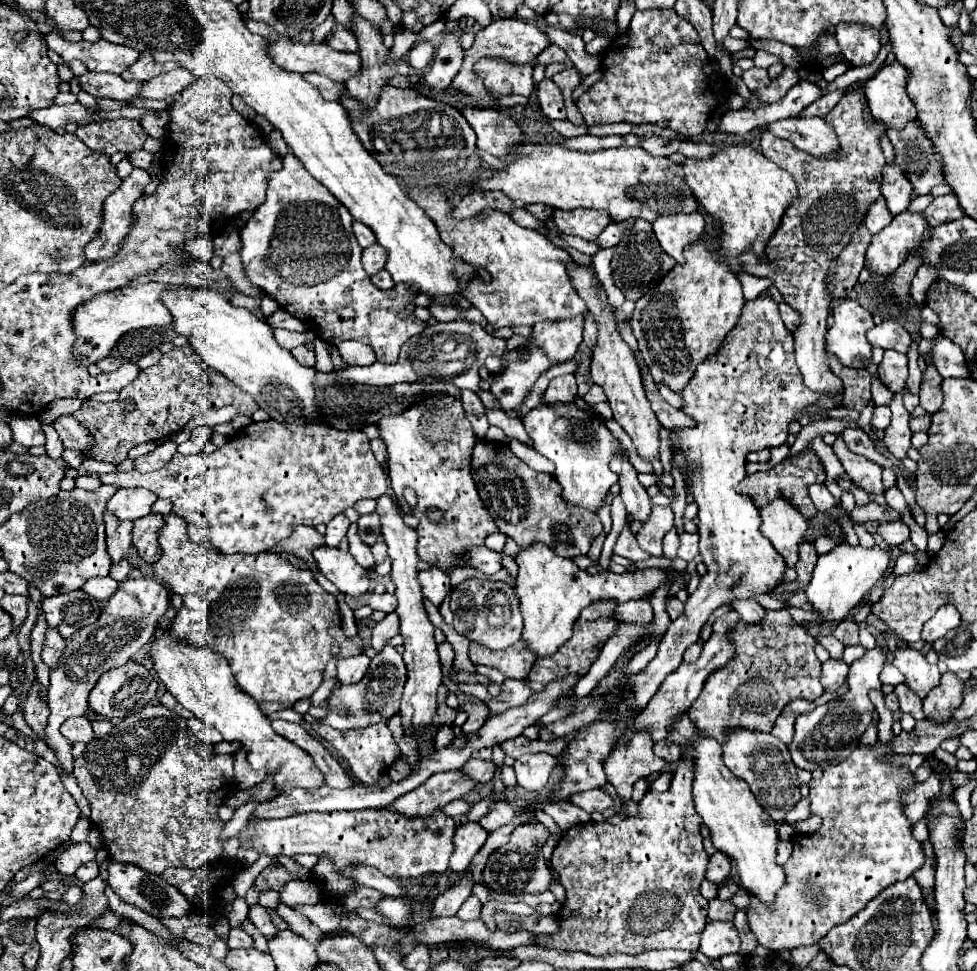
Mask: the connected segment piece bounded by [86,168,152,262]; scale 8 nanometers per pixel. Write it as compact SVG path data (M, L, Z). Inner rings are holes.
M134 168L130 176L122 180L122 186L112 192L104 202L104 224L100 226L98 238L86 246L86 260L106 260L120 252L120 244L128 238L132 230L134 216L132 216L132 202L136 202L144 186L150 182L150 174L142 168Z

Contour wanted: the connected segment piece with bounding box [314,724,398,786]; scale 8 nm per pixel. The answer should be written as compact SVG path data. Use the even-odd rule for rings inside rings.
M374 724L374 726L368 726L368 728L358 728L358 730L348 730L348 732L340 732L340 730L334 730L334 728L324 728L324 726L318 726L314 730L322 740L328 742L328 746L348 762L354 778L366 786L374 786L376 784L376 778L382 776L390 764L394 762L394 758L398 756L398 746L388 730L386 724Z

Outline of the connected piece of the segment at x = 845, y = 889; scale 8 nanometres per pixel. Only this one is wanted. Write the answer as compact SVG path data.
M860 744L844 762L826 768L820 780L810 780L810 808L812 814L822 816L820 830L814 834L796 834L792 838L794 852L784 864L788 880L770 908L758 898L750 898L750 908L746 912L748 924L762 946L780 952L802 944L814 944L834 926L848 922L884 888L896 880L906 880L914 874L914 870L924 866L924 848L922 842L912 836L912 822L904 816L902 800L902 794L914 788L918 782L908 768L886 762L890 756L896 756L896 752L890 750L880 754L876 746Z

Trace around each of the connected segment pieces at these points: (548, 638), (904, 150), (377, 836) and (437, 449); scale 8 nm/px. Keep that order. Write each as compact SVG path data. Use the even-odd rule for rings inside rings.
M530 544L520 548L516 564L516 594L524 616L522 640L538 656L554 654L572 636L572 626L580 612L594 600L616 600L616 604L638 600L644 594L652 594L666 580L666 574L660 568L636 570L626 574L588 574L586 570L580 570L572 560L556 556L556 552L552 552L546 544Z
M918 120L908 122L902 130L888 128L886 136L894 146L894 162L906 172L916 194L930 194L938 184L946 184L942 160L934 154L934 144L920 128Z
M364 808L364 810L354 810L354 812L306 812L306 814L296 814L290 818L282 820L258 820L248 826L244 826L238 834L240 846L246 850L256 850L258 854L268 854L268 856L294 856L296 852L308 852L316 856L328 856L320 858L320 862L314 868L316 880L324 892L324 900L330 900L330 894L340 894L356 886L350 878L340 876L338 870L342 870L348 864L368 864L378 868L386 876L400 876L410 878L410 876L424 876L424 874L442 874L448 870L448 860L454 852L454 832L458 824L448 816L446 812L432 812L428 816L400 816L400 812L392 812L388 808Z
M448 394L424 396L420 402L412 404L412 408L406 408L396 416L382 416L376 426L388 450L388 476L394 496L404 512L410 512L420 520L416 528L418 556L420 560L448 572L456 566L458 556L464 556L464 552L472 546L484 544L484 538L496 532L496 524L484 508L472 480L470 458L476 434L466 420L464 406L458 398ZM406 486L410 486L418 496L416 508L406 506L402 500L402 490ZM428 508L440 508L444 512L442 520L428 520Z

